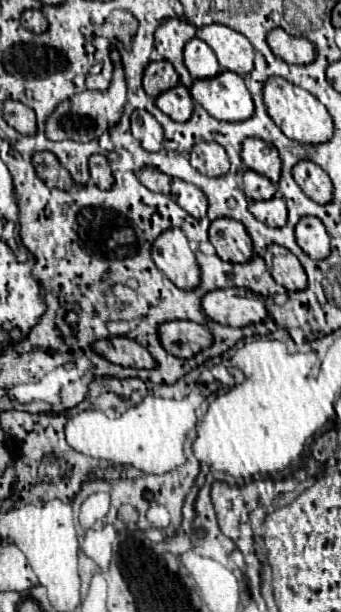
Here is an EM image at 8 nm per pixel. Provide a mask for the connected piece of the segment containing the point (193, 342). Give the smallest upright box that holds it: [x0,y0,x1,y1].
[159,321,213,359]

